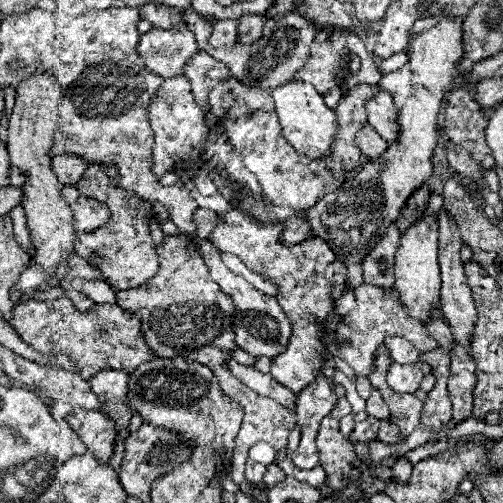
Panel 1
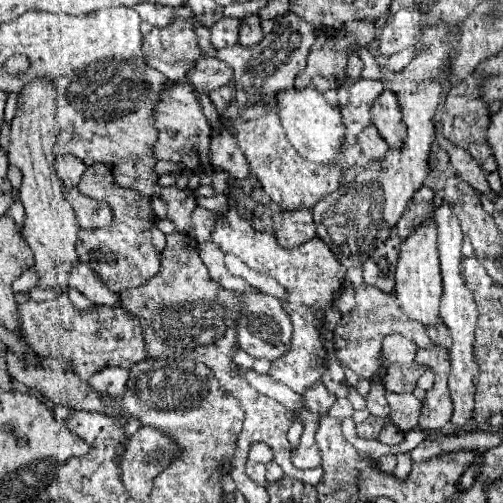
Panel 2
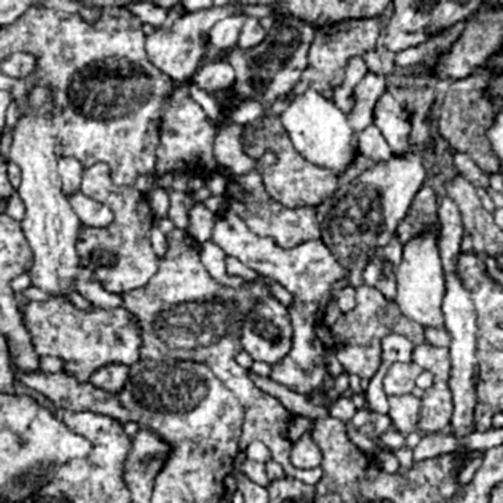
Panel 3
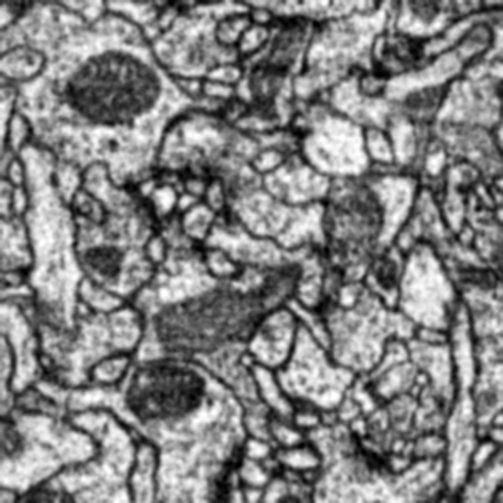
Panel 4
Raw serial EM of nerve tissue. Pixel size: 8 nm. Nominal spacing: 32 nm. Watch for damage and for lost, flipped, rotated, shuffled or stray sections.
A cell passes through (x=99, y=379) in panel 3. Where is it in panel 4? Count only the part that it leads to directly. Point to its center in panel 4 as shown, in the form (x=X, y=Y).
(x=109, y=371)

